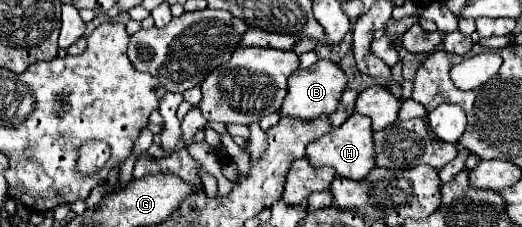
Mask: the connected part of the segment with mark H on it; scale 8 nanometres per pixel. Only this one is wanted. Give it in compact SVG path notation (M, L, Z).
M352 114L340 128L330 130L320 140L314 140L306 146L306 158L312 168L330 166L336 170L338 176L350 178L350 180L364 180L368 172L374 168L374 156L372 156L372 128L370 120L360 114Z

